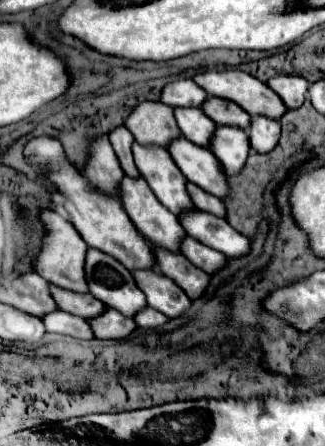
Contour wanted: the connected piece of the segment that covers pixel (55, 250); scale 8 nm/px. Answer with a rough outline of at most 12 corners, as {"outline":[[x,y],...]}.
{"outline":[[43,209],[45,243],[33,269],[63,289],[87,293],[87,243]]}

